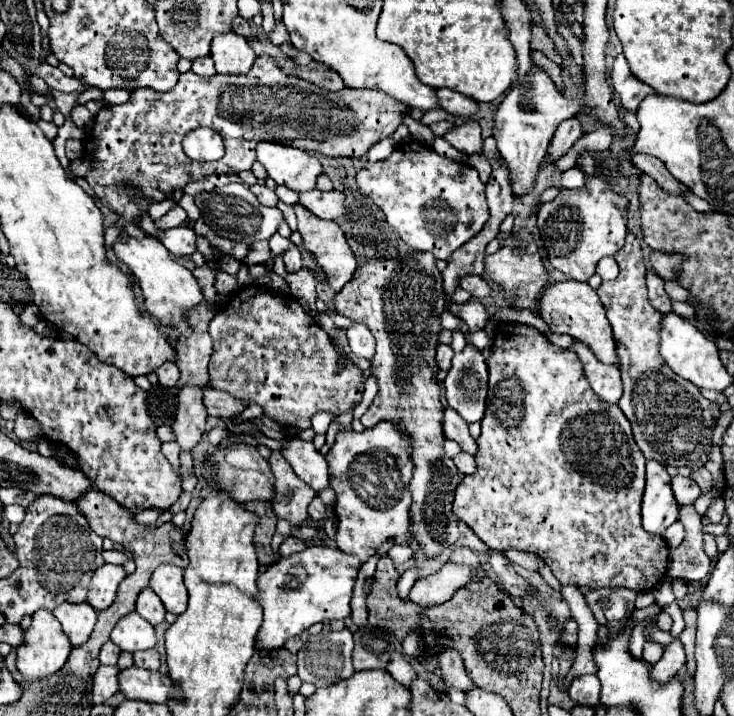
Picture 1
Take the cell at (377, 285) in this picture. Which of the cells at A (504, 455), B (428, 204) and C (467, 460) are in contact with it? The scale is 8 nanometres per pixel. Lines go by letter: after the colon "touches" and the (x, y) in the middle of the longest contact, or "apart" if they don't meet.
A: touches (453, 499)
B: touches (427, 252)
C: touches (456, 467)

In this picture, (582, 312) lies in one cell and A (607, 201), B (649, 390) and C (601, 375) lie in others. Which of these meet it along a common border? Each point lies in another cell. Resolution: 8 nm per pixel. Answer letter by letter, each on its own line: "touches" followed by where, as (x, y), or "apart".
A: touches (580, 281)
B: touches (610, 326)
C: touches (593, 352)

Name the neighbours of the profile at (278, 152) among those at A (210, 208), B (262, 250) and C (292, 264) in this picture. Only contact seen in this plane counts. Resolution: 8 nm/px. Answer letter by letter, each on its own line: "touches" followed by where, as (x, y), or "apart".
A: apart
B: apart
C: apart

